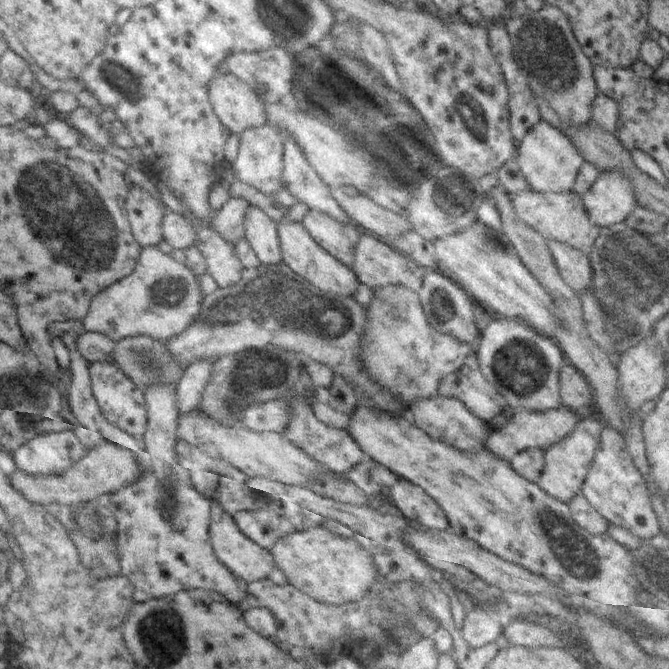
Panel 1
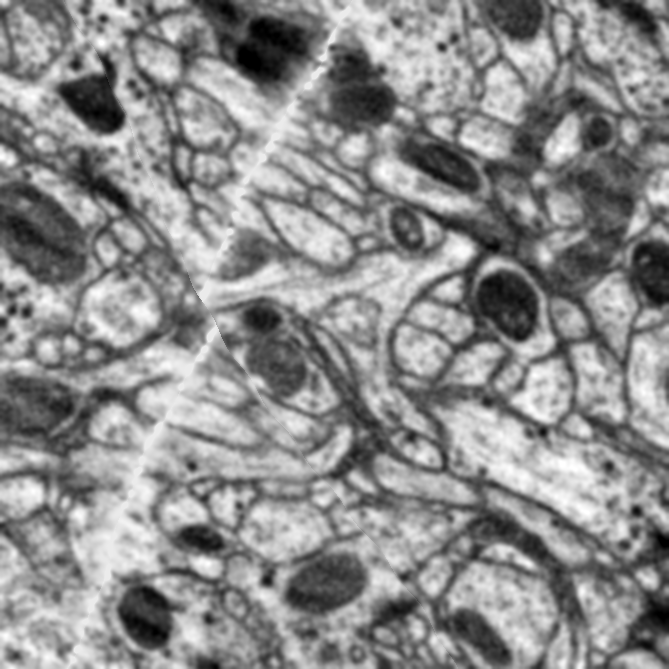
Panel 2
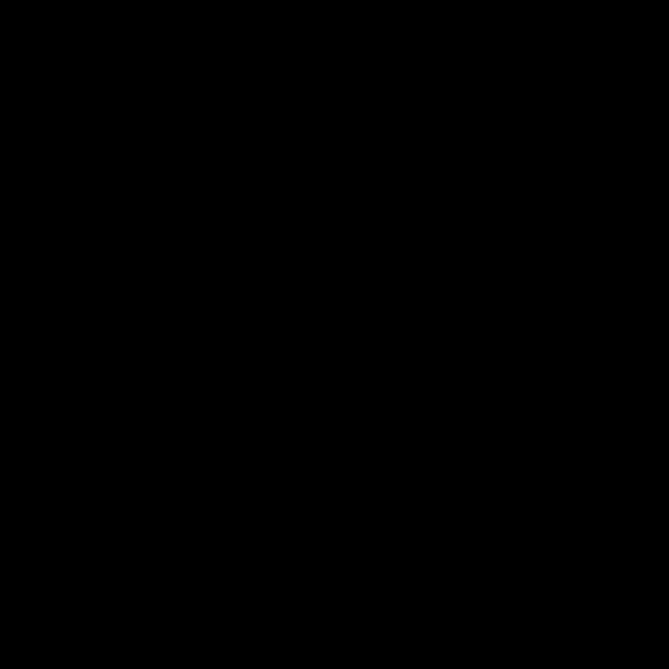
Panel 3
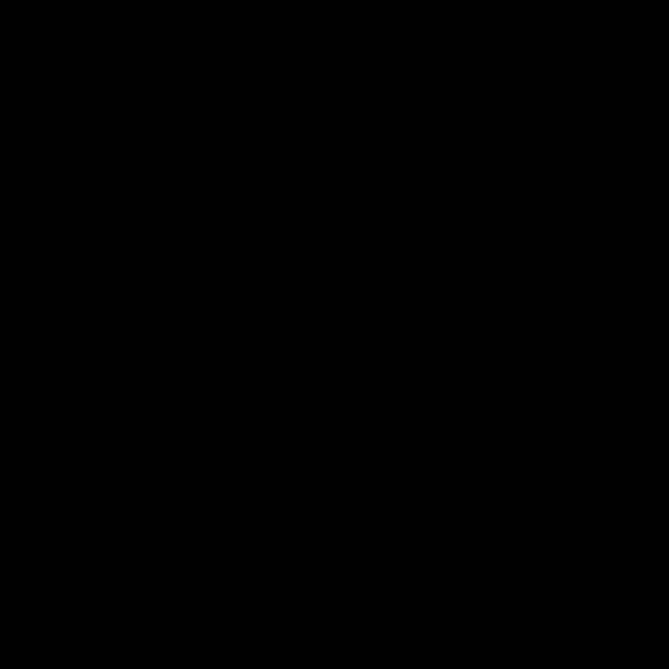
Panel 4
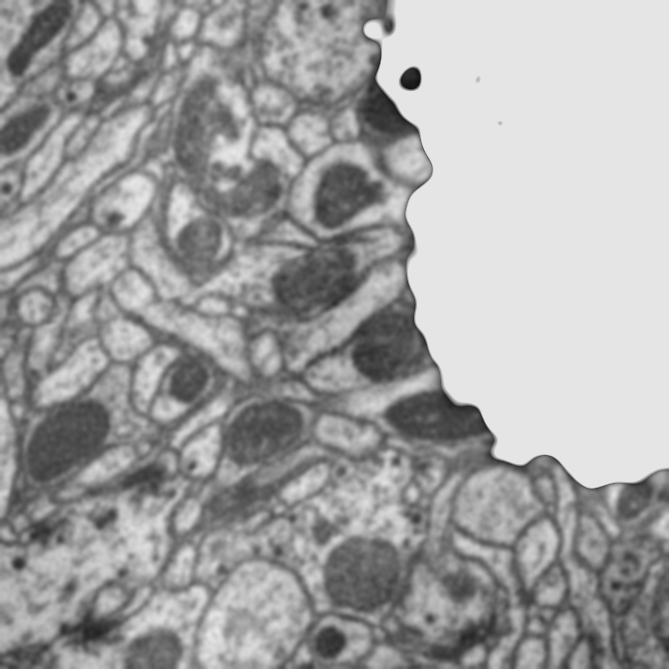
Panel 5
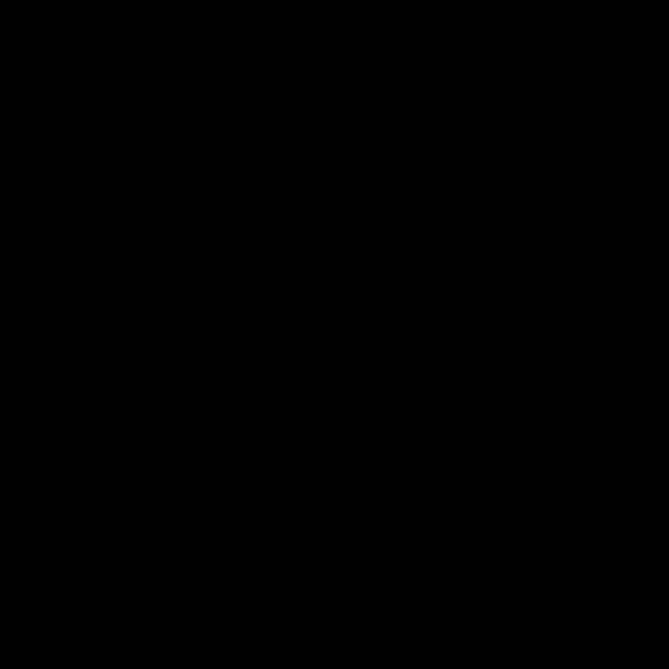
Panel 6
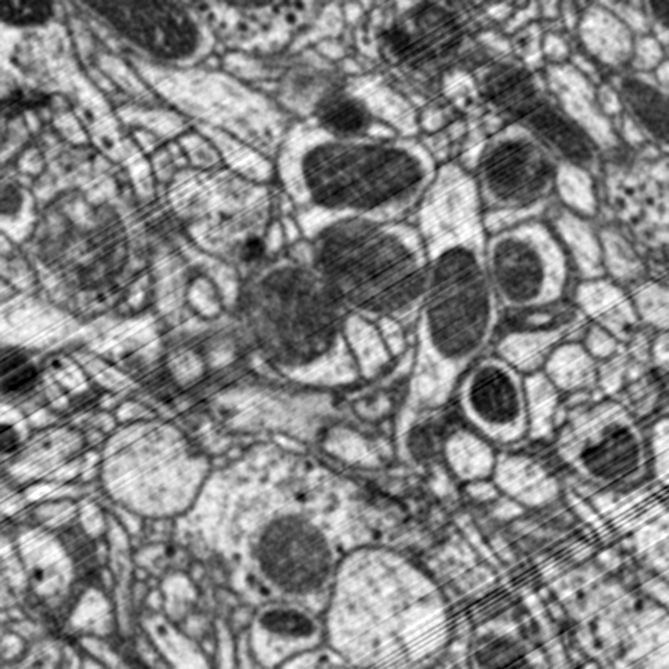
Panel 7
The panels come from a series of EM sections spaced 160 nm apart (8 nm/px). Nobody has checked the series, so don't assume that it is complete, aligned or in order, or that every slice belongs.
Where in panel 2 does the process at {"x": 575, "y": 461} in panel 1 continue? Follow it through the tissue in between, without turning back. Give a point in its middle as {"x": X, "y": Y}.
{"x": 546, "y": 396}

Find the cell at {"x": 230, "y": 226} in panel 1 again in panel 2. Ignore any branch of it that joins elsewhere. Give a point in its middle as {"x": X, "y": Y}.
{"x": 209, "y": 168}

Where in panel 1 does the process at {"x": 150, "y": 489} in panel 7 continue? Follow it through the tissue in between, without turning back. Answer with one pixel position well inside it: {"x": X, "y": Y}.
{"x": 332, "y": 569}

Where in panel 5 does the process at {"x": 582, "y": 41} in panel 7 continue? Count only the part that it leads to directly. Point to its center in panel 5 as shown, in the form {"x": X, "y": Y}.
{"x": 89, "y": 62}

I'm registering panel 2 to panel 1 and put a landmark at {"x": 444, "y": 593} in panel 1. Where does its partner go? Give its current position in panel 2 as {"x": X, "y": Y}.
{"x": 413, "y": 523}

